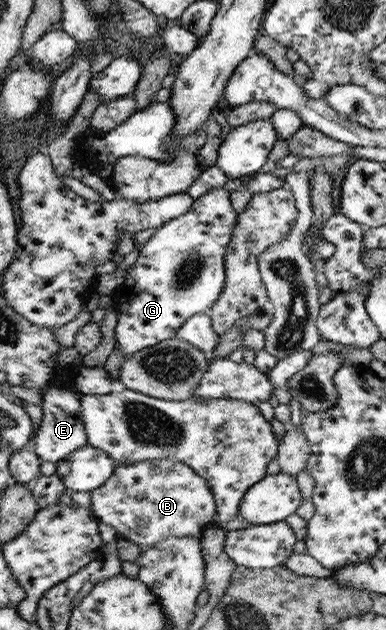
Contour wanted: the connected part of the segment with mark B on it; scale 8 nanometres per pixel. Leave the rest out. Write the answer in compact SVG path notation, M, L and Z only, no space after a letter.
M174 459L143 460L139 463L119 463L111 478L91 492L91 512L103 524L112 526L119 535L139 546L154 546L172 536L198 538L210 522L218 520L216 501L208 481L189 465Z

